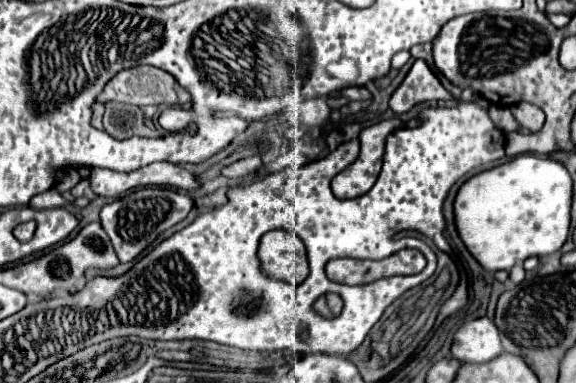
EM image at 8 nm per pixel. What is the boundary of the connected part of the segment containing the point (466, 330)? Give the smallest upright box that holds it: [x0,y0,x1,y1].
[452,317,500,363]

